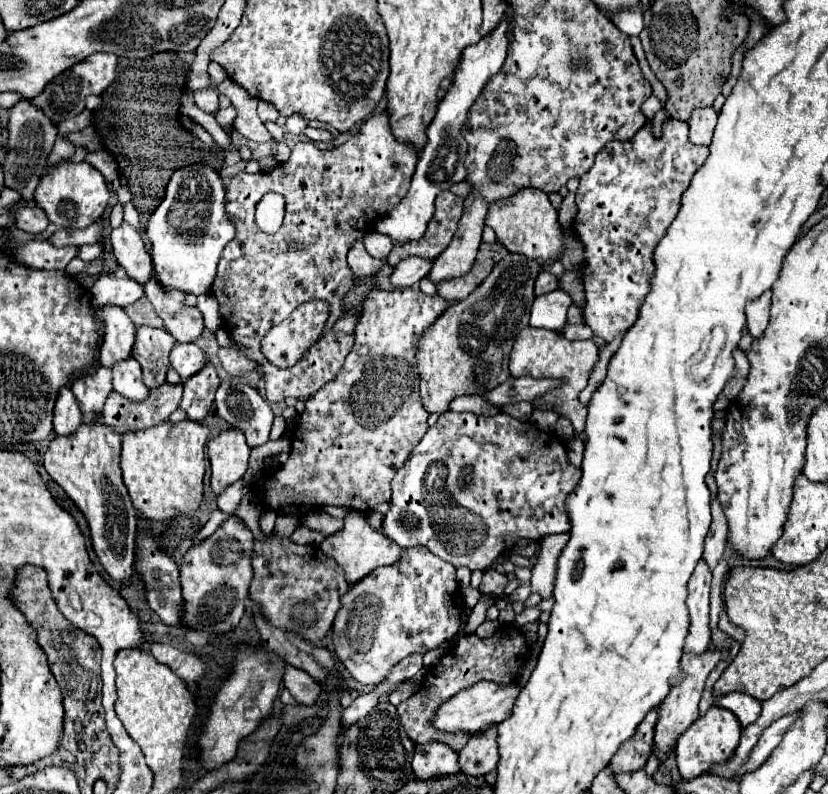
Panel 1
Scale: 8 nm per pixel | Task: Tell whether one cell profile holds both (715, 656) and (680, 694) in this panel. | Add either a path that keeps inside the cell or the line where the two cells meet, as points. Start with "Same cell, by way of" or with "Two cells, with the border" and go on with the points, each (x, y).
Same cell, by way of (700, 676)

